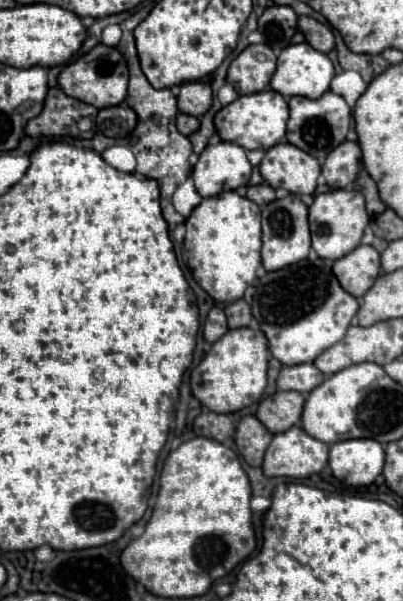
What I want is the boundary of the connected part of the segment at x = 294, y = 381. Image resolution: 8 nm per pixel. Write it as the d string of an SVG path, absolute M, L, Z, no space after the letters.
M306 362L296 366L282 366L276 384L280 390L296 390L300 394L308 394L322 380L324 380L324 374L314 364Z

